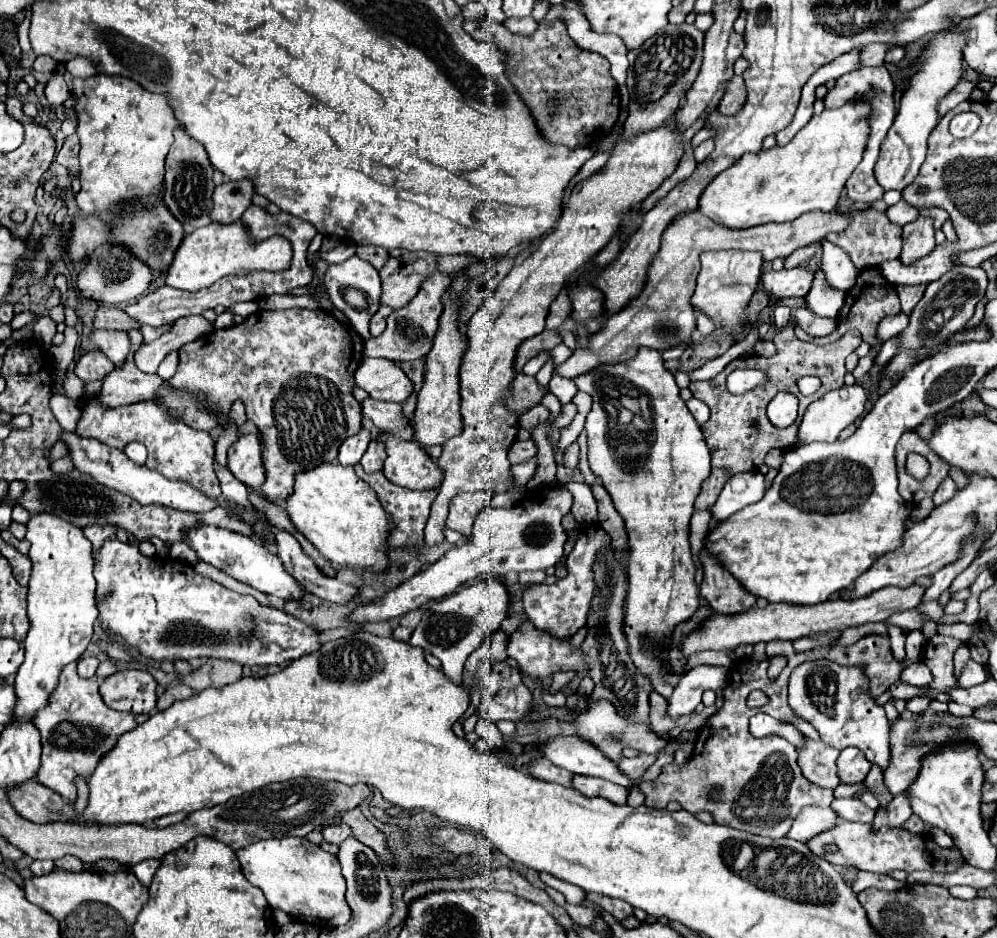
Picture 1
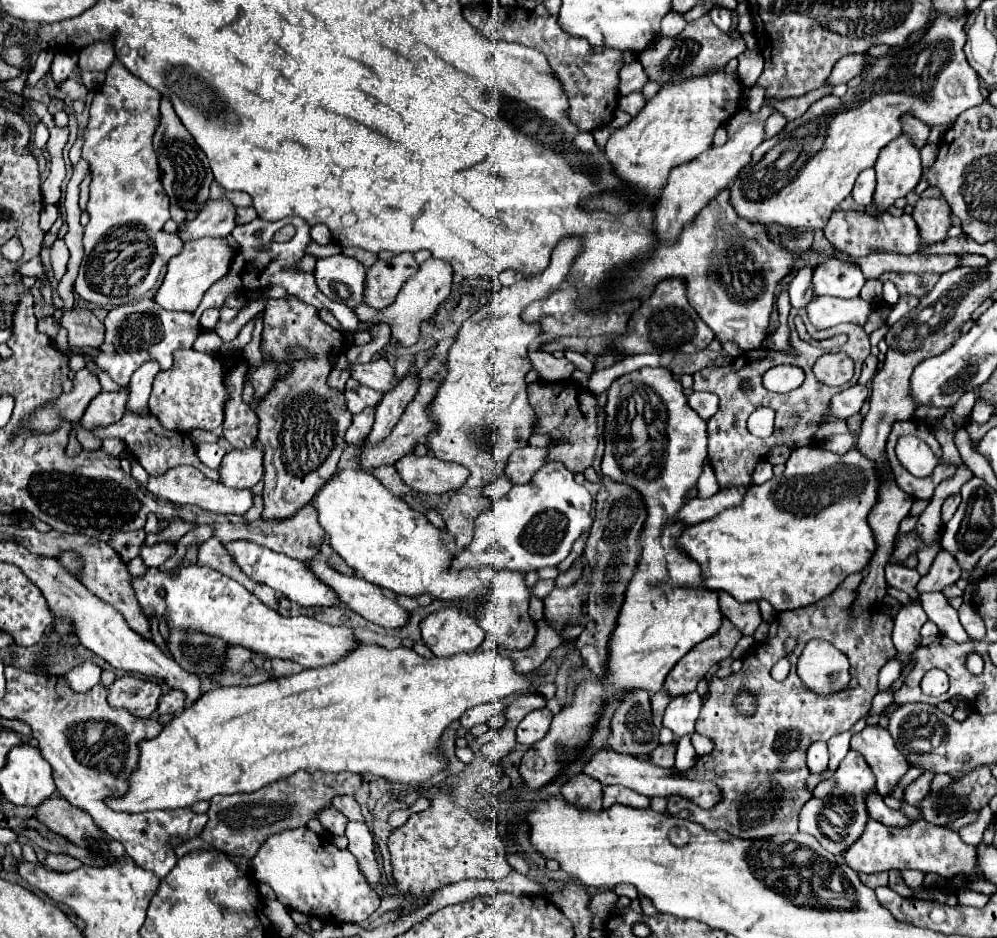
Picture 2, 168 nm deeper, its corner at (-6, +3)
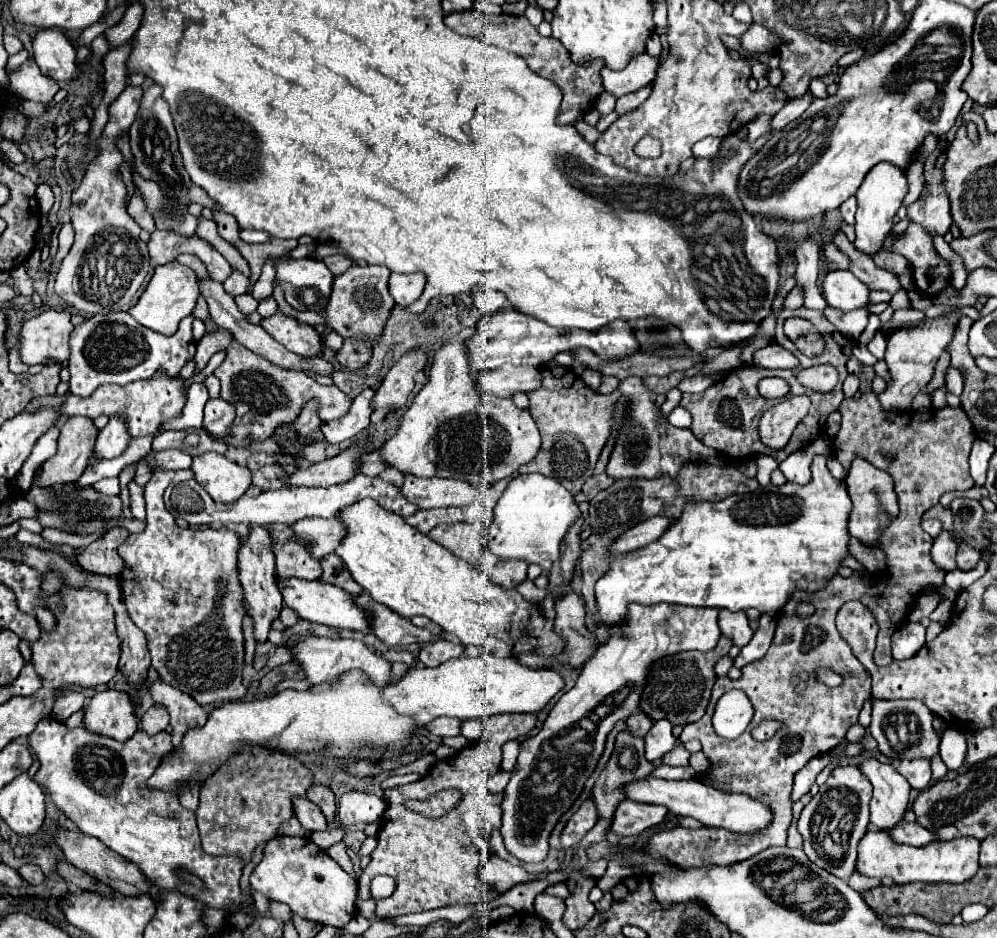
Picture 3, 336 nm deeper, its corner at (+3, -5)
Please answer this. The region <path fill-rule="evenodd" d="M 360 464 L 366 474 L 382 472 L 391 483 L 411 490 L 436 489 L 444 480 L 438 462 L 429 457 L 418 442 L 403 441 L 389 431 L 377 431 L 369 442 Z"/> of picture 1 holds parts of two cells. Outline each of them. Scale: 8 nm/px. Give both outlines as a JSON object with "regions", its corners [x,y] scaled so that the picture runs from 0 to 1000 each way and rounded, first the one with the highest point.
{"regions":[[[[378,459],[376,467],[385,474],[388,484],[383,504],[388,509],[389,513],[412,522],[437,521],[441,519],[440,517],[442,517],[445,509],[439,498],[439,493],[430,487],[430,484],[424,480],[424,477],[419,471],[404,470],[390,462],[390,459]]],[[[375,465],[362,489],[362,499],[367,505],[383,503],[386,488],[388,488],[388,484],[385,474],[379,471]]]]}

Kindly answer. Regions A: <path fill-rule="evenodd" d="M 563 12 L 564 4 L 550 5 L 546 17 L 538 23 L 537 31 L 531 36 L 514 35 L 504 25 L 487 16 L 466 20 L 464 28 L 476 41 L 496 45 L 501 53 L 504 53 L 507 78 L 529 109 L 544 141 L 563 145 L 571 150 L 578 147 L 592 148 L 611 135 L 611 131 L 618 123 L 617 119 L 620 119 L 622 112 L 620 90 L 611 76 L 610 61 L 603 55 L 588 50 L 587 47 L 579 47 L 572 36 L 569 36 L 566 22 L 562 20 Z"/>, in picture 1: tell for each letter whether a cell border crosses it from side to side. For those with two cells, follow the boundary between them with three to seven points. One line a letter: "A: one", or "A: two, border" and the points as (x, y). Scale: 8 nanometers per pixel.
A: one

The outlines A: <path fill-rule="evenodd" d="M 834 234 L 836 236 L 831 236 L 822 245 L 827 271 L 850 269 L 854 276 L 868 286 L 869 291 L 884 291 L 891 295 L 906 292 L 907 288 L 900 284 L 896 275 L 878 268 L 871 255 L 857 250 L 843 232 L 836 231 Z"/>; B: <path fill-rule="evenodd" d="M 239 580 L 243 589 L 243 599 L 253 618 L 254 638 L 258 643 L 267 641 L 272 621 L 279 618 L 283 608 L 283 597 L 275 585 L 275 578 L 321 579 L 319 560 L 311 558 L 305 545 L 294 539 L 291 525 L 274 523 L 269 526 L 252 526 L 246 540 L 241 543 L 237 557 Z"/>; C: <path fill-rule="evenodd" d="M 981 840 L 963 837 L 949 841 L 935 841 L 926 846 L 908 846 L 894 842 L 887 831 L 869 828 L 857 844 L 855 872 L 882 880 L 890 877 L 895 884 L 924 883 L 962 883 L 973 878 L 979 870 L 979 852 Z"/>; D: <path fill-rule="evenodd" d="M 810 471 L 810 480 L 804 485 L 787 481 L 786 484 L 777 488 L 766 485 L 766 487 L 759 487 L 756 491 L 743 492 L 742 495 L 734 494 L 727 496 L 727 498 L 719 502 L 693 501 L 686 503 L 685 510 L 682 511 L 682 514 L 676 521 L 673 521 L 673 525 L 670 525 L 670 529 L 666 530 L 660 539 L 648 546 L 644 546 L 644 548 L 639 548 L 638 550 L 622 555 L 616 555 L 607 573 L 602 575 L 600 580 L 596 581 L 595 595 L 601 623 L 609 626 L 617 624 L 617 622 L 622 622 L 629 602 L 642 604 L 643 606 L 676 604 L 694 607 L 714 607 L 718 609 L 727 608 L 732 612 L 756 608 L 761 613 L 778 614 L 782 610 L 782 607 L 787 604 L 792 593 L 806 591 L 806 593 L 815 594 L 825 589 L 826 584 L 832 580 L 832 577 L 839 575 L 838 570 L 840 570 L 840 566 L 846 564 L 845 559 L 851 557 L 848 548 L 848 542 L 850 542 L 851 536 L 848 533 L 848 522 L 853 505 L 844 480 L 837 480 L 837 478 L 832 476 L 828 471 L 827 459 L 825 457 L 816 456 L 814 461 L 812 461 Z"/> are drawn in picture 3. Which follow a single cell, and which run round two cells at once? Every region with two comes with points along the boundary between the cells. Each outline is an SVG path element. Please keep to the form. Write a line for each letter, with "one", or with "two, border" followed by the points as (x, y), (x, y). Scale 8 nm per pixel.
A: two, border (830, 239), (849, 257), (849, 268)
B: two, border (267, 527), (273, 540), (274, 573), (277, 576)
C: one
D: one

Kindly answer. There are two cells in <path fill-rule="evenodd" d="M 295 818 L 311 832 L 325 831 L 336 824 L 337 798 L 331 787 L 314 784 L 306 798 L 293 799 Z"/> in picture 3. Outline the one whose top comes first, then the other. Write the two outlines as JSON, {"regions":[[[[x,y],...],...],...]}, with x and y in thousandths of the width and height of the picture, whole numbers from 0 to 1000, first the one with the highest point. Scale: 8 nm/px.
{"regions":[[[[314,835],[308,850],[311,855],[319,859],[320,864],[323,864],[331,882],[335,881],[338,871],[338,851],[332,839]]],[[[309,850],[294,852],[294,859],[296,872],[307,885],[318,887],[332,883],[327,871],[323,868],[323,864],[320,864],[319,859],[311,855]]]]}

